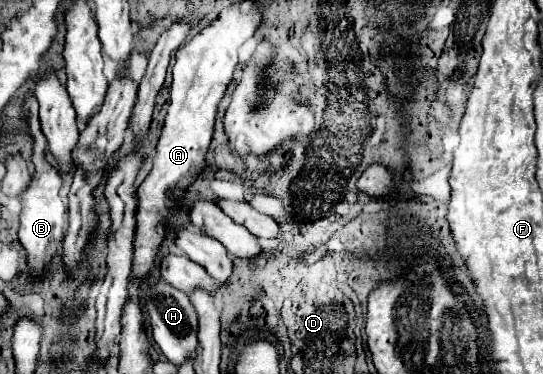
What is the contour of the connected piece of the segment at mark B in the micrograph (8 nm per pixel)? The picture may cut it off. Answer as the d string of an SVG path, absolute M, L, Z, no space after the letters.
M34 95L26 97L26 105L30 111L28 117L28 125L30 125L30 135L34 137L34 173L32 173L32 181L30 187L20 195L22 201L22 217L20 217L20 231L18 231L18 239L22 243L22 247L26 249L28 255L28 267L34 279L40 279L46 271L46 267L50 265L50 261L56 255L56 249L64 237L64 217L66 217L66 205L60 197L60 189L62 189L62 177L60 173L50 167L44 159L44 147L46 147L46 137L40 131L40 121L38 121L38 101Z

